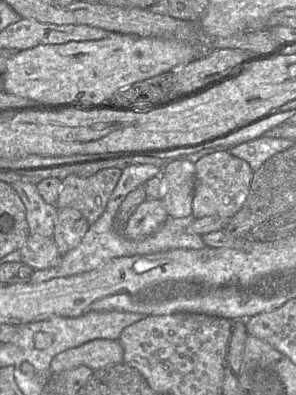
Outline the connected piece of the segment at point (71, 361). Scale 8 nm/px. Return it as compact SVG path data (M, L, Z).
M96 339L57 354L50 363L50 373L55 374L78 366L87 366L93 371L123 363L123 348L118 340Z

